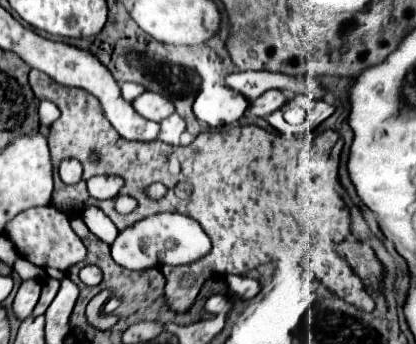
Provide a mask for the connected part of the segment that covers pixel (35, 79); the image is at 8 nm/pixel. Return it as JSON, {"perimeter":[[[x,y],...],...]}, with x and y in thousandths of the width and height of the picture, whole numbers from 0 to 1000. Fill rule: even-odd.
{"perimeter":[[[94,203],[70,209],[70,244],[89,285],[113,285],[147,320],[142,349],[123,360],[118,395],[132,512],[123,599],[151,616],[195,616],[209,599],[238,599],[286,669],[363,622],[440,616],[469,634],[512,698],[507,738],[493,750],[454,773],[387,779],[401,808],[397,878],[406,901],[445,913],[469,878],[493,808],[512,797],[589,797],[623,767],[656,762],[666,750],[666,686],[709,680],[709,663],[661,663],[666,599],[675,599],[680,581],[666,576],[666,552],[685,541],[685,506],[695,506],[695,436],[704,436],[704,413],[685,413],[675,390],[651,390],[623,366],[579,366],[546,384],[488,384],[454,424],[411,424],[387,407],[325,413],[291,401],[272,378],[238,291],[209,262],[137,244]],[[224,436],[243,453],[233,477],[214,471],[214,442]],[[156,459],[185,459],[200,483],[200,512],[185,535],[151,535],[142,517],[137,494]],[[233,506],[291,512],[300,523],[291,558],[329,576],[334,599],[296,628],[276,616],[272,581],[228,581],[209,558],[204,529]],[[368,529],[387,529],[401,547],[401,564],[387,581],[363,581],[344,552]],[[440,802],[464,802],[466,823],[457,834],[435,831]]]}

